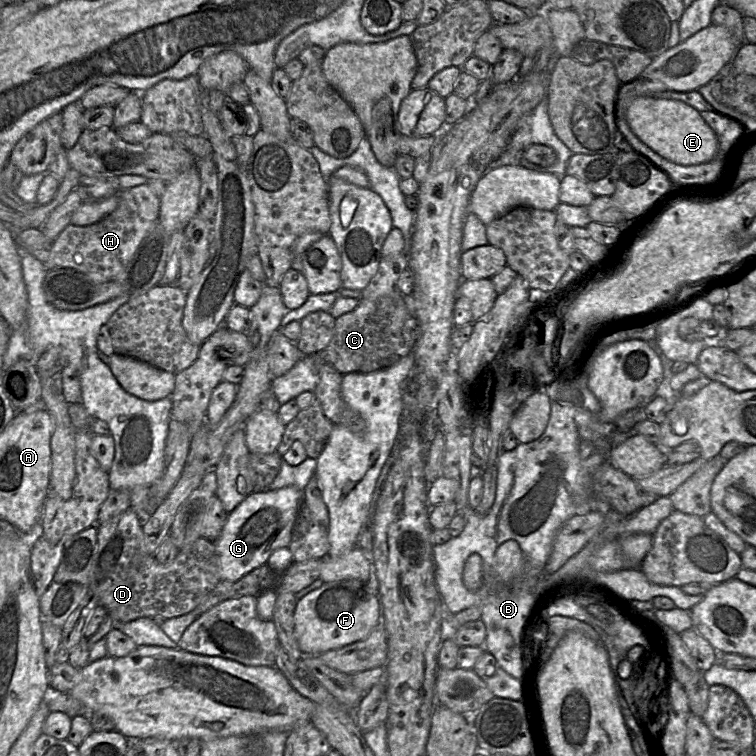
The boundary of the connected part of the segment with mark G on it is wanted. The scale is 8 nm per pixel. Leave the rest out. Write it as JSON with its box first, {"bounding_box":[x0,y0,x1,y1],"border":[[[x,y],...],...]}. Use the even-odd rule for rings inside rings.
{"bounding_box":[214,486,303,582],"border":[[[294,486],[278,490],[268,490],[250,494],[231,513],[214,543],[218,556],[219,576],[221,581],[236,582],[247,573],[267,563],[270,555],[280,548],[288,547],[291,541],[292,529],[300,505],[303,502],[303,491]]]}

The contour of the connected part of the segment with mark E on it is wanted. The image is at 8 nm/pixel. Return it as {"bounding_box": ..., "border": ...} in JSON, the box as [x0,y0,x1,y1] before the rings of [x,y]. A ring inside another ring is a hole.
{"bounding_box":[626,97,719,166],"border":[[[637,97],[629,104],[626,119],[632,132],[643,143],[675,164],[690,166],[706,163],[718,153],[719,142],[715,132],[699,111],[682,101]]]}

